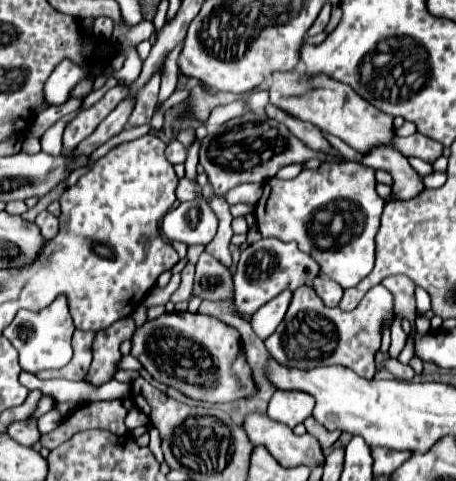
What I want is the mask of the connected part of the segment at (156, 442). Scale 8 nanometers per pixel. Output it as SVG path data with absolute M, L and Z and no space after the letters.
M153 427L153 429L149 431L149 435L151 435L151 443L149 443L149 449L151 449L151 453L155 455L155 459L157 459L159 463L163 463L163 452L161 448L161 439L159 439L159 431Z

